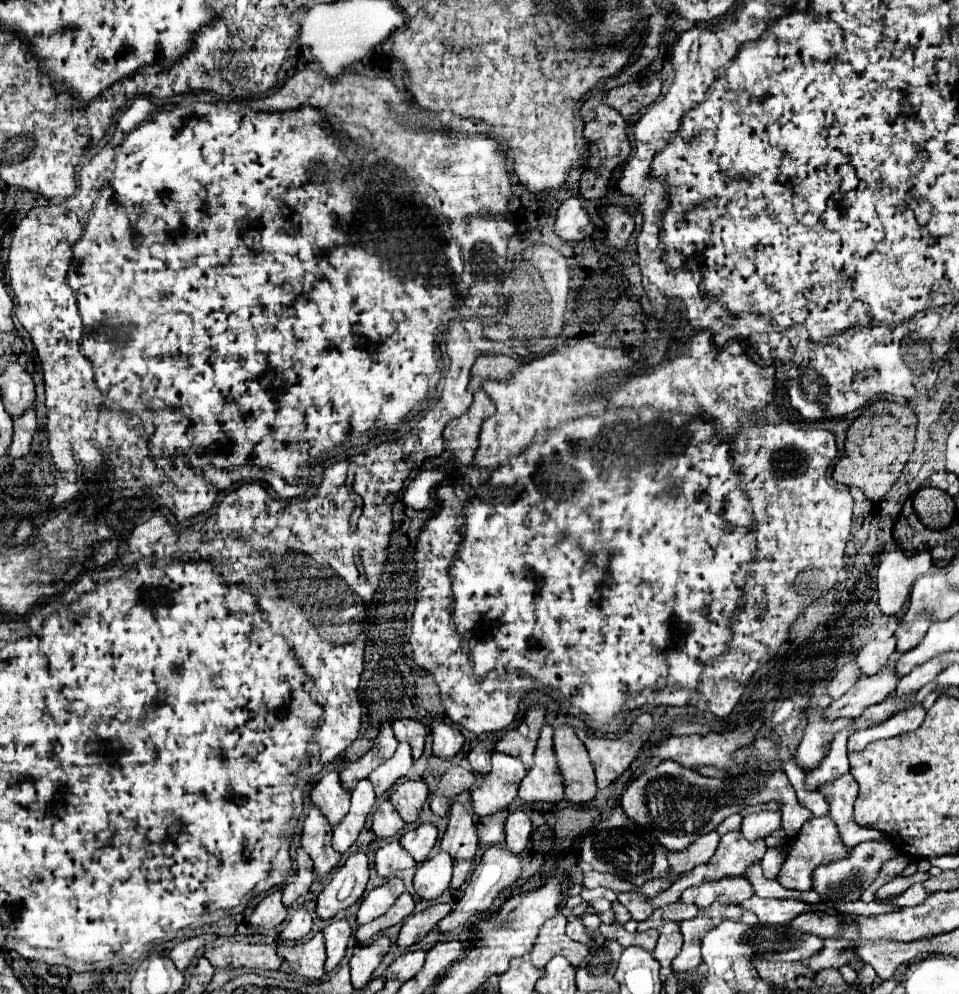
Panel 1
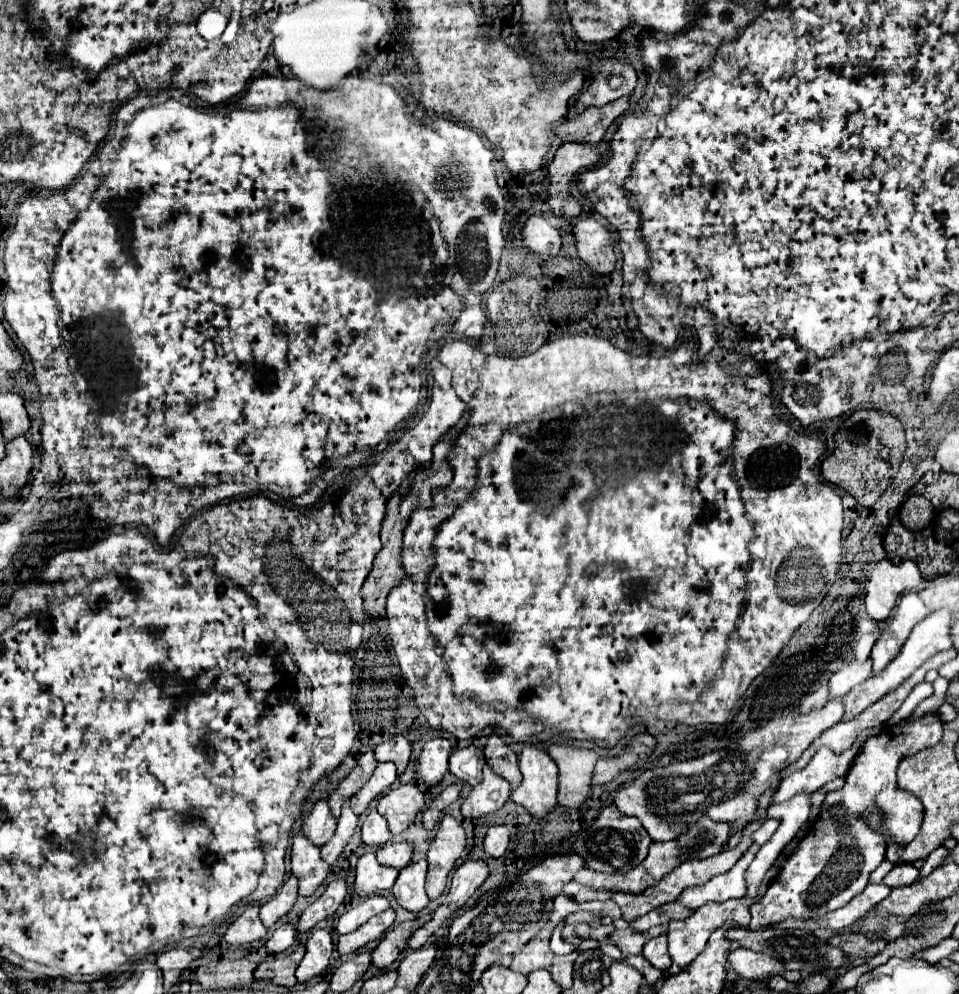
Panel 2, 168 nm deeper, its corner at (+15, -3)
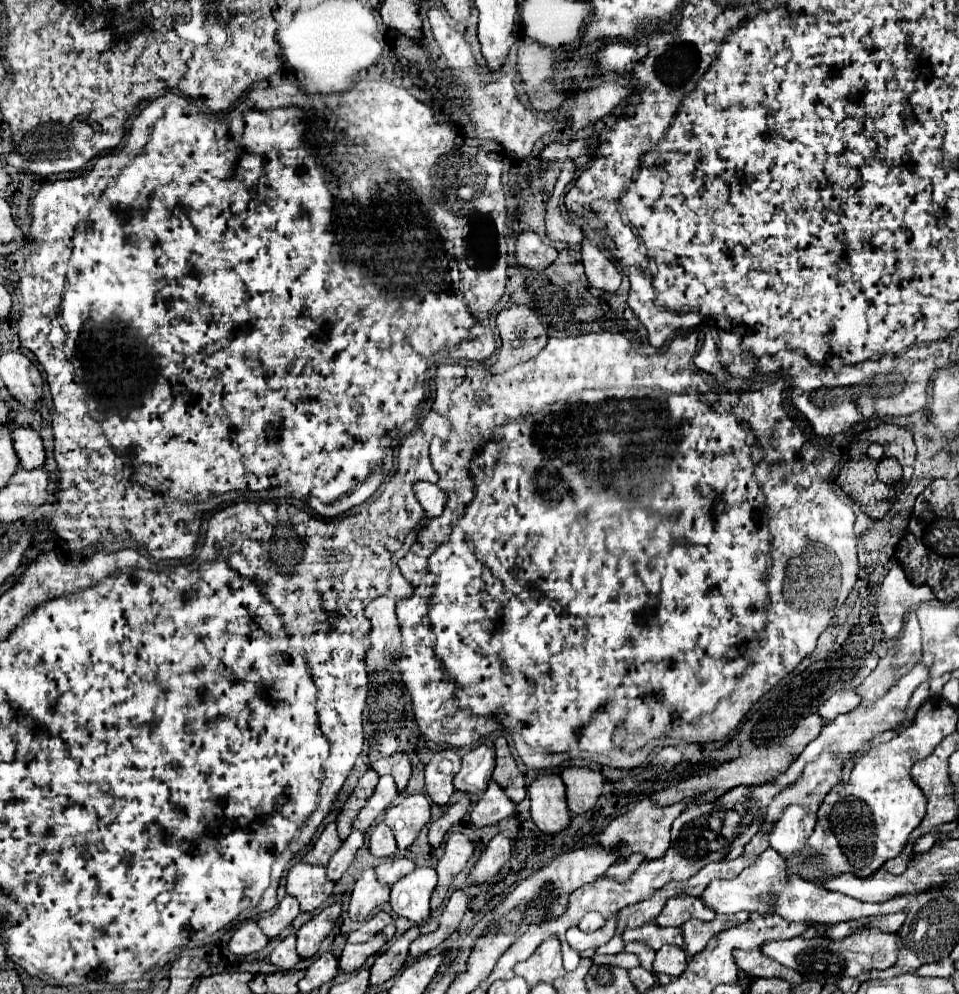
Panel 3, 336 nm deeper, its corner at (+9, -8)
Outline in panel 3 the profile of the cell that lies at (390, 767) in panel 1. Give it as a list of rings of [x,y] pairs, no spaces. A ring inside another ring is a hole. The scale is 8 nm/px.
[[[382,775],[378,787],[372,793],[372,797],[360,809],[358,817],[354,819],[354,827],[360,829],[362,833],[366,833],[370,829],[370,825],[382,815],[382,811],[388,809],[396,801],[396,797],[398,797],[398,789],[396,789],[394,779],[390,775]]]

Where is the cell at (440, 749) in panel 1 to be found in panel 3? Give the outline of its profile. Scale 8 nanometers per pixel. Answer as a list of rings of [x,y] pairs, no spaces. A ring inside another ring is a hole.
[[[440,749],[426,765],[426,791],[438,805],[446,805],[454,793],[452,779],[460,771],[460,757],[452,749]]]

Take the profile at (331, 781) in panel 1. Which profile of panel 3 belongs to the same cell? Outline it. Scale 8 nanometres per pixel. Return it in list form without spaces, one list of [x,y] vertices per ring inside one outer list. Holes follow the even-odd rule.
[[[328,823],[328,825],[324,827],[322,835],[318,837],[318,841],[312,845],[312,849],[304,855],[304,861],[306,861],[306,863],[326,865],[340,845],[342,845],[342,841],[340,841],[340,837],[338,837],[338,833],[336,833],[336,823]]]

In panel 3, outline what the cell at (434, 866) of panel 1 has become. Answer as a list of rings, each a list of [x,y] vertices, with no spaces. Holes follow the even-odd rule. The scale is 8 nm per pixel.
[[[416,867],[402,877],[390,893],[392,911],[412,923],[424,923],[430,917],[430,897],[436,887],[436,871],[432,867]]]

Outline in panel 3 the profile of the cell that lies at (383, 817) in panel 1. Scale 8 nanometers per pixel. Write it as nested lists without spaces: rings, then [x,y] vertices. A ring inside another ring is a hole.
[[[380,821],[372,831],[370,831],[370,853],[374,857],[390,857],[398,849],[392,831],[384,821]]]

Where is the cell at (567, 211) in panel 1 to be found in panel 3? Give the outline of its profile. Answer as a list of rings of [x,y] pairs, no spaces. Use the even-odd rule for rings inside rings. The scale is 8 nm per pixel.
[[[522,231],[516,241],[516,261],[524,267],[542,271],[558,257],[558,249],[534,231]]]

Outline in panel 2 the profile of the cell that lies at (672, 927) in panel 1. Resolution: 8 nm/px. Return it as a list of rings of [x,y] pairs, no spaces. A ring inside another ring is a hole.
[[[666,934],[658,936],[658,938],[652,938],[646,942],[642,954],[646,956],[646,960],[658,968],[658,970],[668,970],[672,960],[670,960],[670,954],[668,954],[668,942],[666,942]]]

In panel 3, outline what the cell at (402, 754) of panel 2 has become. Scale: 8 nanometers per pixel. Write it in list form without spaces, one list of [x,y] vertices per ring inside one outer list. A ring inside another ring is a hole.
[[[398,753],[394,757],[384,757],[372,763],[372,769],[378,775],[392,775],[396,781],[398,791],[404,791],[408,779],[410,779],[410,759],[408,753]]]

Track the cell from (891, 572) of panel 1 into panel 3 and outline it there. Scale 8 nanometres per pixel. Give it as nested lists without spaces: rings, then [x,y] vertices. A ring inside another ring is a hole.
[[[892,567],[882,581],[880,599],[876,605],[878,619],[882,623],[884,635],[894,639],[904,623],[904,613],[918,603],[934,599],[934,593],[928,585],[914,585],[906,579],[902,567]]]

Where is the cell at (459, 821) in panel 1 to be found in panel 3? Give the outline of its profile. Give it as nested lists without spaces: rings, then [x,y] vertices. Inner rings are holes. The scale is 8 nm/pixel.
[[[452,833],[446,841],[446,847],[444,847],[444,855],[442,859],[438,861],[438,885],[432,893],[432,909],[438,909],[444,899],[446,899],[446,893],[454,881],[454,877],[464,869],[466,861],[472,857],[474,853],[474,845],[472,841],[462,835],[462,833]]]

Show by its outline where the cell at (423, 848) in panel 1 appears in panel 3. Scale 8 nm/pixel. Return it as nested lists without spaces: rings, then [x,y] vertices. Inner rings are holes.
[[[388,857],[384,859],[378,867],[376,867],[376,875],[380,883],[386,885],[394,885],[396,881],[400,881],[404,875],[408,875],[414,869],[414,861],[408,857]]]

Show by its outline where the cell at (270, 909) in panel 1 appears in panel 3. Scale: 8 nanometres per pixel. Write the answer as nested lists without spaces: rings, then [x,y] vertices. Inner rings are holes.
[[[248,921],[236,929],[236,933],[228,943],[228,949],[234,955],[250,955],[250,953],[262,951],[266,943],[268,943],[268,937],[262,933],[262,929],[254,921]]]

